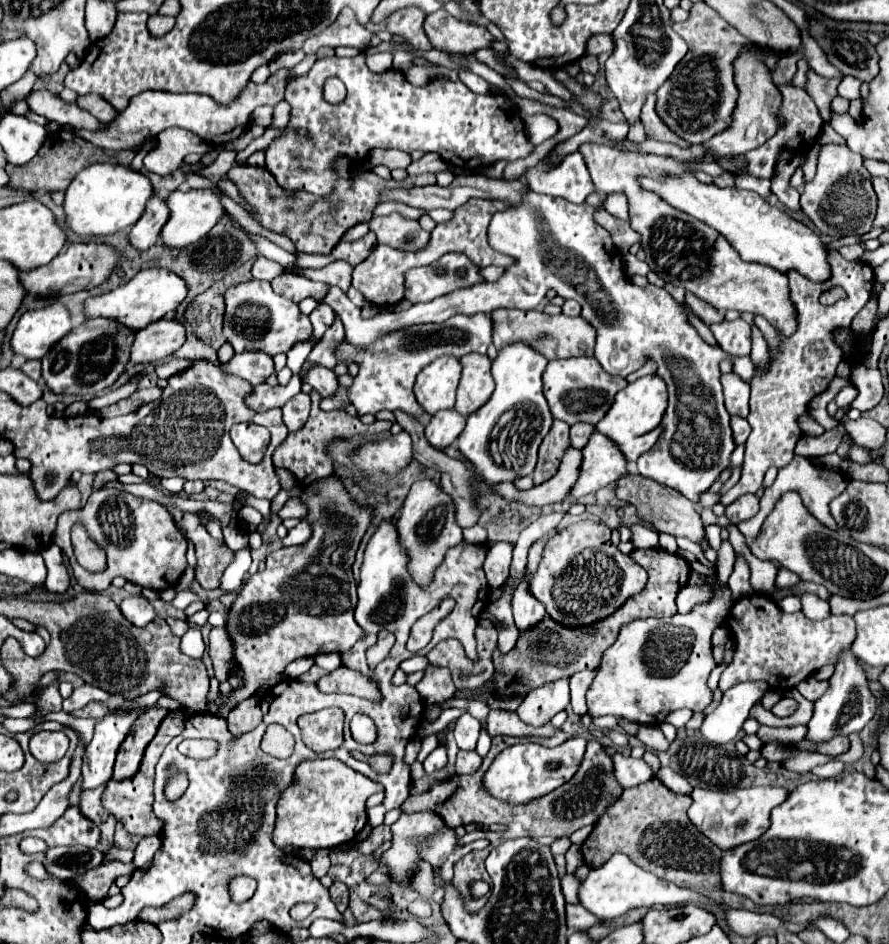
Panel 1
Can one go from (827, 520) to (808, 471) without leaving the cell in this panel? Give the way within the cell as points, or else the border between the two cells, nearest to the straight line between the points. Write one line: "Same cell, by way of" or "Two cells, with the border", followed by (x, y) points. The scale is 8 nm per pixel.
Same cell, by way of (817, 496)

